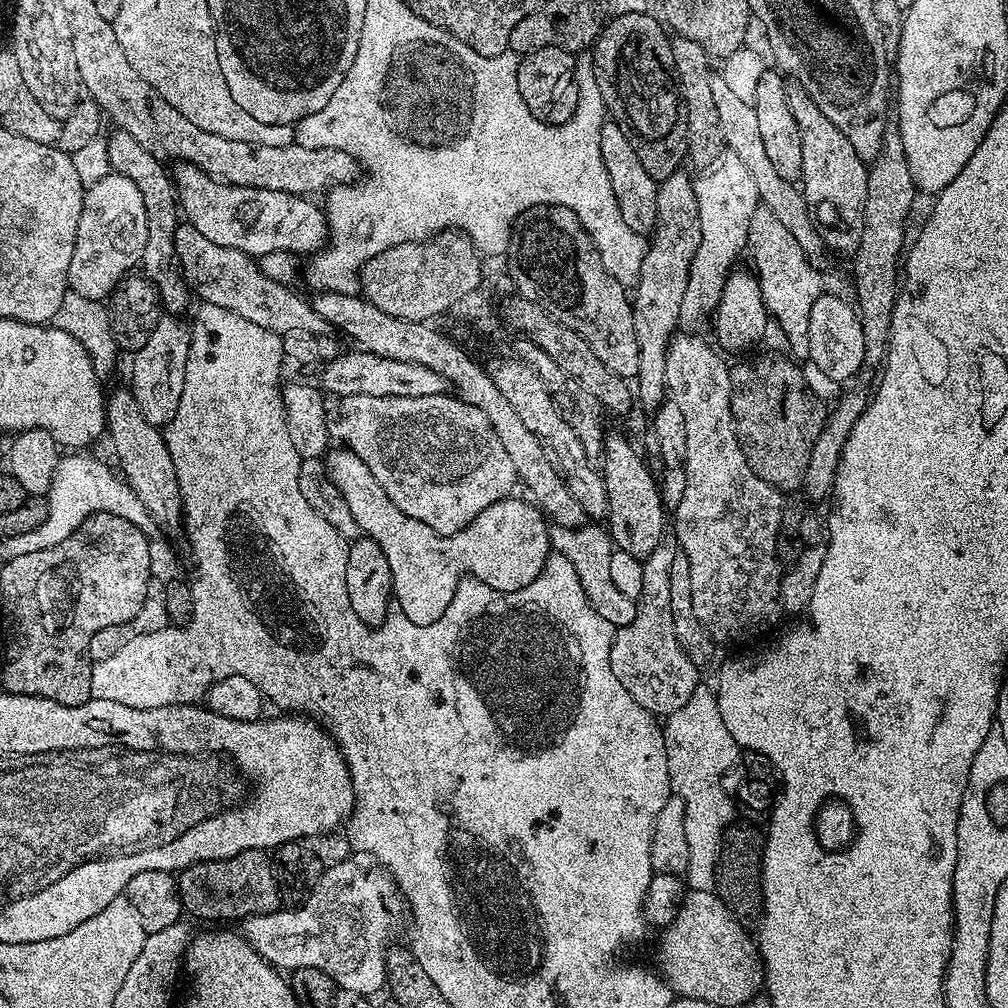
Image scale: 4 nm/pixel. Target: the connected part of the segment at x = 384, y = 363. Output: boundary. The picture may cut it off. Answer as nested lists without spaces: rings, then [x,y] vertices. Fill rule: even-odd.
[[[351,350],[345,356],[336,356],[324,368],[319,383],[325,393],[337,396],[373,396],[386,398],[426,398],[443,396],[446,382],[442,374],[430,370],[428,366],[418,366],[416,362],[394,362],[394,358],[382,358],[363,350]]]

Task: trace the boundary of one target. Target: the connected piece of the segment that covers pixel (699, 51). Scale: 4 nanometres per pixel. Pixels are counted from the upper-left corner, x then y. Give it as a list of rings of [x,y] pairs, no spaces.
[[[676,36],[672,40],[672,72],[678,85],[682,101],[682,111],[688,122],[688,154],[696,170],[703,170],[717,161],[718,154],[726,150],[722,122],[718,119],[718,109],[714,102],[714,90],[710,90],[710,82],[714,69],[710,65],[710,57],[698,42],[690,42],[690,38]]]

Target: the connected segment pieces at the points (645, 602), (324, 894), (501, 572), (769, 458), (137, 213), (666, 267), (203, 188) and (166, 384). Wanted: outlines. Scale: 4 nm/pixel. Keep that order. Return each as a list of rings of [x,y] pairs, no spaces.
[[[662,542],[651,554],[643,557],[642,594],[636,599],[634,622],[615,629],[610,646],[610,666],[626,686],[626,690],[647,712],[657,718],[666,718],[674,710],[686,706],[690,696],[701,683],[697,665],[678,646],[674,634],[674,618],[670,618],[670,562],[677,549]]]
[[[340,860],[329,868],[327,865],[299,906],[250,916],[243,921],[244,939],[262,959],[277,969],[322,970],[337,988],[375,997],[375,992],[385,987],[388,978],[392,916],[388,913],[384,895],[393,891],[394,881],[387,872],[372,868],[356,860]]]
[[[333,447],[327,453],[326,463],[330,482],[346,498],[346,506],[350,506],[350,514],[354,514],[361,533],[378,542],[382,554],[386,554],[386,562],[390,562],[394,604],[400,607],[403,619],[418,626],[436,624],[446,614],[456,587],[465,578],[480,580],[499,592],[513,592],[530,586],[542,574],[550,555],[550,524],[535,503],[517,498],[499,500],[482,510],[461,532],[439,536],[426,522],[402,514],[390,502],[386,490],[378,486],[378,478],[370,474],[370,466],[349,448]]]
[[[763,354],[757,360],[744,360],[741,364],[732,364],[732,417],[738,434],[738,446],[742,446],[742,454],[746,454],[746,462],[762,482],[771,488],[779,488],[781,493],[792,494],[801,487],[806,474],[806,466],[810,466],[810,450],[814,450],[814,442],[818,442],[818,434],[822,434],[826,419],[826,404],[816,397],[814,389],[808,385],[804,372],[797,361],[785,358],[780,354]]]
[[[109,174],[86,188],[84,205],[78,221],[77,240],[70,260],[68,287],[84,298],[103,301],[111,297],[121,280],[140,264],[140,255],[146,250],[146,202],[134,182],[125,176]]]
[[[675,172],[659,181],[656,226],[648,240],[646,258],[642,258],[642,270],[631,297],[634,334],[638,334],[638,374],[634,384],[638,389],[639,403],[641,400],[649,410],[659,408],[666,399],[668,345],[678,332],[682,298],[686,295],[686,282],[690,278],[690,262],[694,262],[698,242],[702,242],[702,222],[698,222],[698,200],[694,198],[693,177],[687,176],[686,172]]]
[[[177,163],[174,168],[174,187],[182,216],[187,223],[218,242],[218,246],[230,246],[246,255],[259,258],[262,254],[274,254],[274,250],[286,250],[297,254],[316,254],[328,239],[328,222],[323,207],[311,204],[311,199],[278,190],[239,188],[215,180],[193,164]]]
[[[172,314],[161,315],[159,322],[149,336],[143,337],[140,349],[132,360],[132,381],[130,387],[138,404],[138,410],[146,422],[166,426],[178,410],[178,402],[185,392],[186,362],[188,348],[192,345],[189,325]]]

